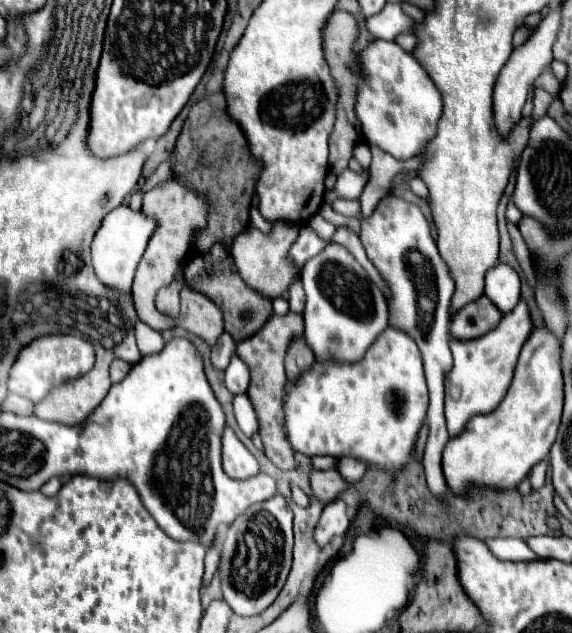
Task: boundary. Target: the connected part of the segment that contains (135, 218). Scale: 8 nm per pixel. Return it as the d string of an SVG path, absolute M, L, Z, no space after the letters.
M123 204L105 216L91 244L91 260L93 260L95 276L109 290L117 292L119 296L125 296L131 292L131 282L133 282L137 264L143 256L149 236L153 234L153 228L155 228L155 222L151 218L143 216L141 212L133 212L129 206L123 206Z

